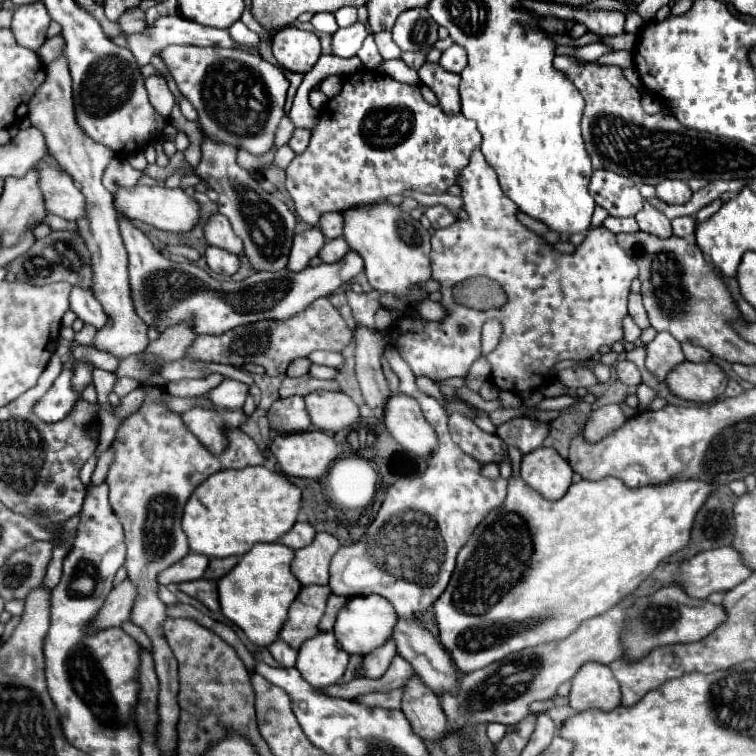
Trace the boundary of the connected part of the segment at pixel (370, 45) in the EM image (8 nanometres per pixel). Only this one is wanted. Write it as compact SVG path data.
M368 36L368 38L364 40L364 44L362 44L362 48L358 50L356 56L362 60L362 66L364 66L366 70L372 70L372 72L384 62L382 56L378 54L378 50L376 50L376 44L374 44L374 38L372 38L372 36Z

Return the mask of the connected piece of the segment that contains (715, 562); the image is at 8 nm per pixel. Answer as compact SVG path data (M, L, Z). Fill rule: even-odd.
M732 546L700 552L682 562L680 584L694 598L706 598L710 592L724 592L744 582L754 570L742 562L742 554Z

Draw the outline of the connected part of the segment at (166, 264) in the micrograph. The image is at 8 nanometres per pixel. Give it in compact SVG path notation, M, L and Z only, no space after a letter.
M118 214L118 224L130 260L128 270L134 308L146 324L156 324L160 332L182 320L190 322L198 334L226 332L238 324L250 324L254 320L286 320L302 312L302 308L312 300L330 296L344 282L364 270L362 256L348 250L346 258L340 262L308 266L302 272L290 272L284 268L278 272L256 272L242 282L218 282L190 262L174 266L124 214Z

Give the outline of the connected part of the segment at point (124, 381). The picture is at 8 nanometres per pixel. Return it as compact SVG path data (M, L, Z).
M118 378L118 382L114 384L114 392L122 398L122 396L126 396L128 392L132 392L134 388L138 388L140 384L136 382L136 380L130 380L130 378Z

